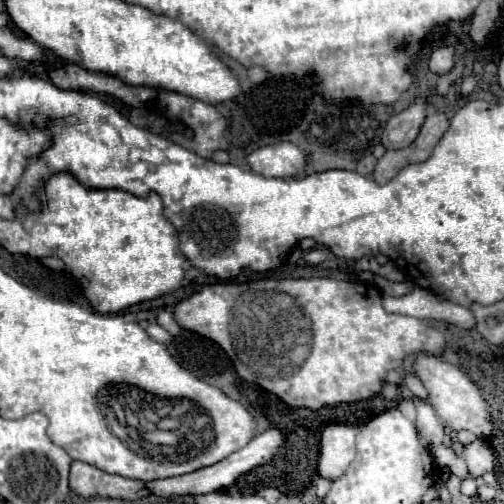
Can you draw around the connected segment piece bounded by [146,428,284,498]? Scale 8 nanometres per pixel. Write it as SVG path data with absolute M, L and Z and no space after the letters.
M270 428L266 432L262 432L260 436L256 436L252 442L248 442L242 450L230 454L228 458L224 458L222 462L216 462L208 468L200 468L196 472L190 474L182 474L182 476L174 476L174 478L162 478L162 480L150 480L146 482L146 490L150 490L150 494L158 496L158 498L182 498L182 496L196 496L196 494L208 494L214 490L222 490L226 486L230 486L240 474L252 470L254 466L266 464L272 460L276 448L282 444L284 436L278 428Z

